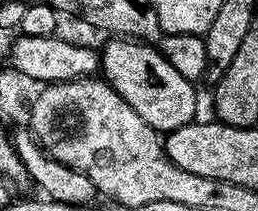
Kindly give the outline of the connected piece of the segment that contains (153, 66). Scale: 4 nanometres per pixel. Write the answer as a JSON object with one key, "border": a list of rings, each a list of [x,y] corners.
{"border":[[[114,37],[109,41],[100,51],[101,74],[118,96],[144,117],[149,127],[159,133],[169,133],[195,122],[194,114],[198,111],[195,84],[182,77],[157,46],[133,38]]]}

